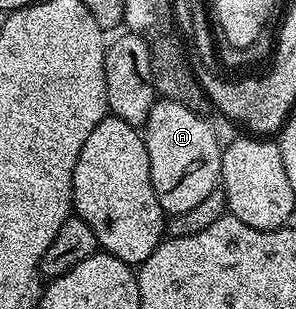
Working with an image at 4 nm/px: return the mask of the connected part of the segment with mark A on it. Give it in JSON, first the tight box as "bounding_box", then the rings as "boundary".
{"bounding_box":[143,99,222,215],"boundary":[[[158,99],[151,107],[151,115],[147,115],[143,126],[143,136],[147,155],[151,163],[151,183],[155,187],[155,199],[159,199],[159,207],[162,214],[172,215],[191,211],[191,207],[207,195],[211,195],[213,189],[218,188],[221,180],[221,150],[222,142],[217,142],[217,133],[213,125],[208,121],[208,116],[194,111],[191,107],[183,107],[183,103]]]}

